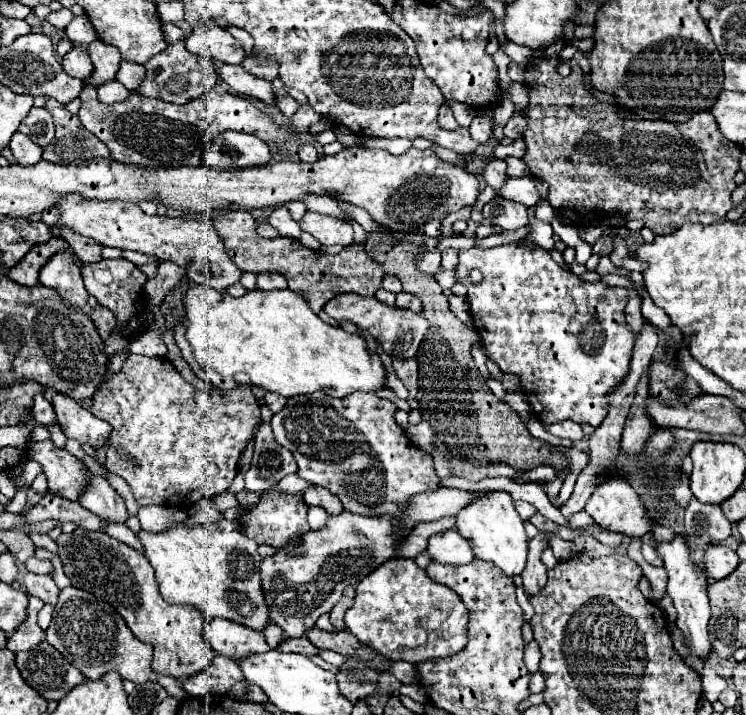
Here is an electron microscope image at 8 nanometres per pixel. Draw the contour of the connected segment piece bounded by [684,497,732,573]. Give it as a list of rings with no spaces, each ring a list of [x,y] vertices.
[[[696,497],[690,501],[684,517],[684,527],[686,527],[686,541],[688,549],[692,551],[692,561],[704,571],[704,549],[712,543],[720,543],[726,537],[730,537],[730,521],[724,517],[722,509],[718,505],[708,505],[700,503]]]

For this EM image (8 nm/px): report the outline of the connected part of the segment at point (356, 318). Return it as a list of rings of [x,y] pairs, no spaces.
[[[356,293],[336,295],[332,301],[324,305],[324,311],[336,321],[350,321],[356,327],[366,329],[382,345],[382,349],[394,359],[412,359],[418,353],[418,347],[428,331],[428,321],[422,315],[412,313],[408,309],[388,307],[380,303],[376,297],[360,297]]]

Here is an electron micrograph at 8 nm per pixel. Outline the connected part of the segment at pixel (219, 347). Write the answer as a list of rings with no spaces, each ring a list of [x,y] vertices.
[[[190,285],[184,295],[186,305],[186,339],[190,341],[194,353],[202,359],[208,369],[220,375],[246,373],[252,385],[266,391],[280,393],[282,397],[308,395],[314,391],[324,391],[332,397],[348,397],[354,391],[380,391],[386,387],[386,369],[380,355],[370,353],[366,341],[360,335],[346,333],[326,325],[316,313],[312,313],[306,299],[290,289],[284,291],[258,291],[252,289],[244,297],[230,297],[226,293],[214,291],[206,285]]]

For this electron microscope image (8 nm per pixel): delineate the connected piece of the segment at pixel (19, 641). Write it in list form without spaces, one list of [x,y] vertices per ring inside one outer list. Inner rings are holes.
[[[29,596],[29,604],[27,608],[28,619],[8,637],[6,645],[12,653],[18,651],[28,651],[32,647],[36,647],[42,639],[44,639],[44,631],[37,625],[37,615],[44,603],[36,597]]]

